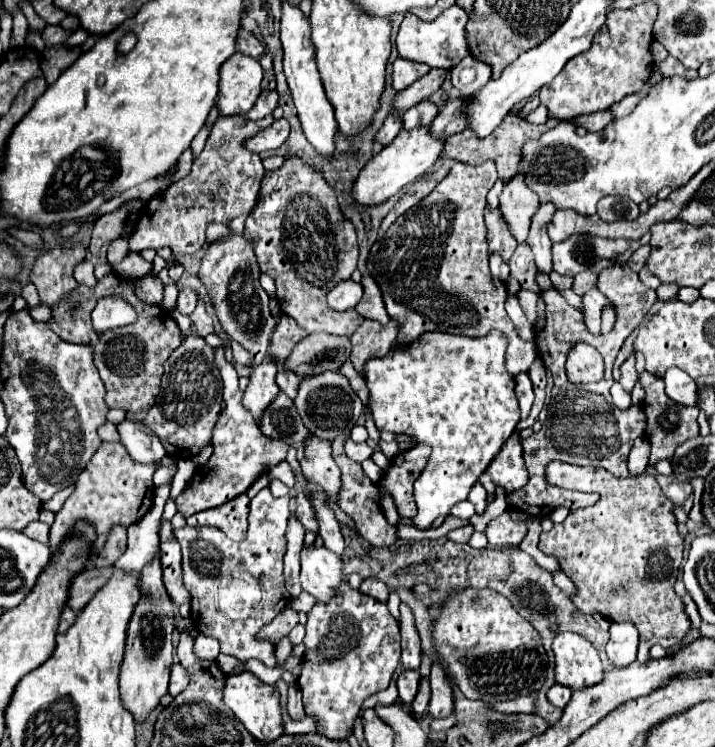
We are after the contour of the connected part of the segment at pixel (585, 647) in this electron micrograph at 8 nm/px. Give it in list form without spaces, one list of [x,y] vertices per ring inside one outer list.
[[[558,633],[552,641],[556,657],[556,683],[568,685],[574,691],[598,683],[602,679],[602,663],[594,645],[576,633]]]

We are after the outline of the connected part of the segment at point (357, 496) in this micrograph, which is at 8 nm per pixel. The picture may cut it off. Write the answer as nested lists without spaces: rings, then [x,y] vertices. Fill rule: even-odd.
[[[342,435],[342,439],[332,441],[332,455],[342,471],[342,491],[338,495],[338,505],[354,521],[354,527],[362,535],[362,539],[366,539],[372,547],[390,547],[398,541],[398,535],[396,535],[398,527],[390,525],[386,521],[386,517],[380,509],[380,503],[378,503],[378,487],[364,475],[360,463],[346,457],[346,453],[344,453],[344,439],[346,437],[348,435]]]

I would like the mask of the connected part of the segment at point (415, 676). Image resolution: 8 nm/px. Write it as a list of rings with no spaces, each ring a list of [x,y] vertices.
[[[404,671],[404,673],[398,677],[396,685],[398,685],[400,699],[402,699],[402,701],[412,703],[412,701],[414,701],[414,697],[416,697],[416,693],[418,693],[420,673],[418,673],[418,671]]]

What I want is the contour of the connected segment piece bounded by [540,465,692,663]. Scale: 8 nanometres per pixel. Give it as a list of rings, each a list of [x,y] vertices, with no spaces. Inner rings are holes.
[[[574,465],[574,471],[570,473],[586,473],[588,477],[584,477],[584,491],[596,491],[602,497],[592,507],[570,511],[564,523],[554,525],[548,533],[542,533],[540,551],[556,557],[560,561],[562,571],[574,581],[574,585],[578,587],[574,605],[580,611],[588,615],[596,611],[610,621],[630,619],[638,627],[640,631],[638,661],[646,663],[652,645],[660,643],[662,647],[668,649],[674,643],[680,643],[690,633],[692,627],[690,617],[684,611],[684,603],[674,591],[678,567],[682,563],[682,547],[684,547],[684,539],[680,537],[676,527],[674,503],[662,493],[656,479],[648,473],[642,473],[638,477],[618,479],[606,469],[582,467],[582,465]],[[576,565],[578,565],[578,577],[572,575],[570,571],[572,567],[576,569]]]

